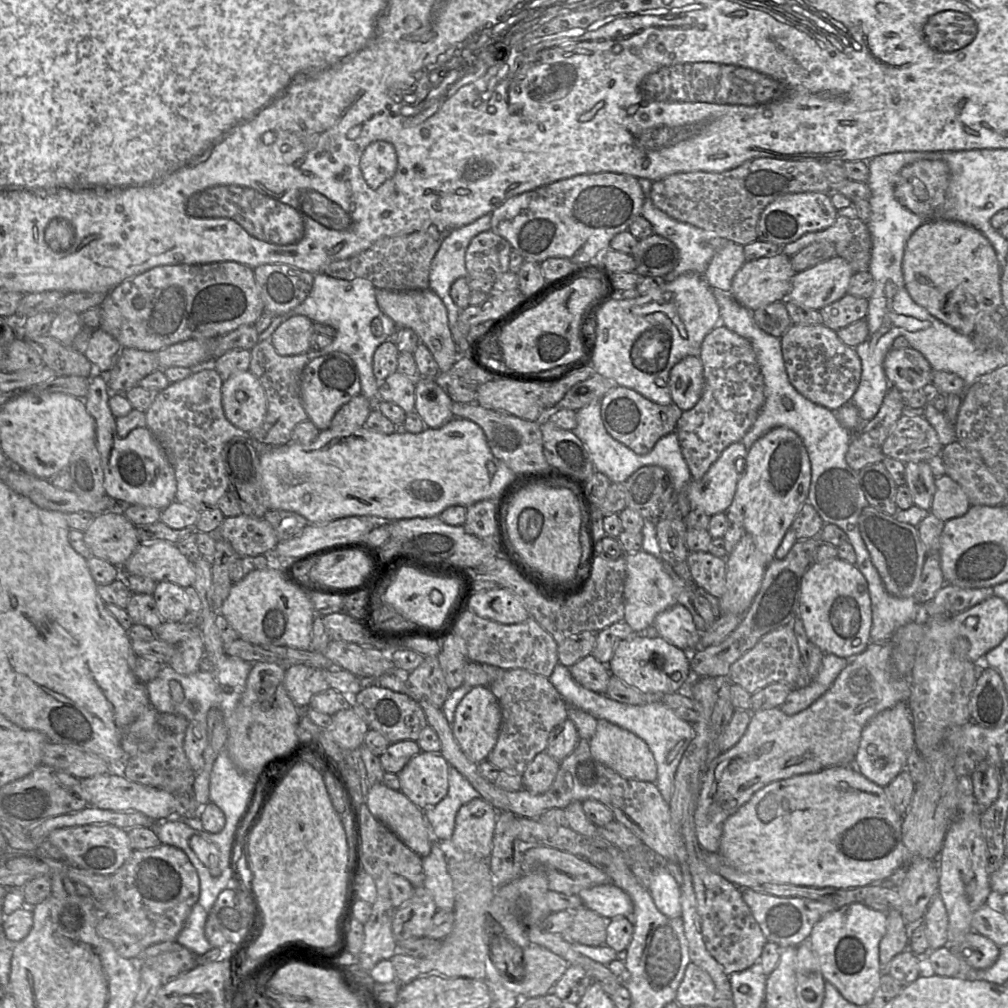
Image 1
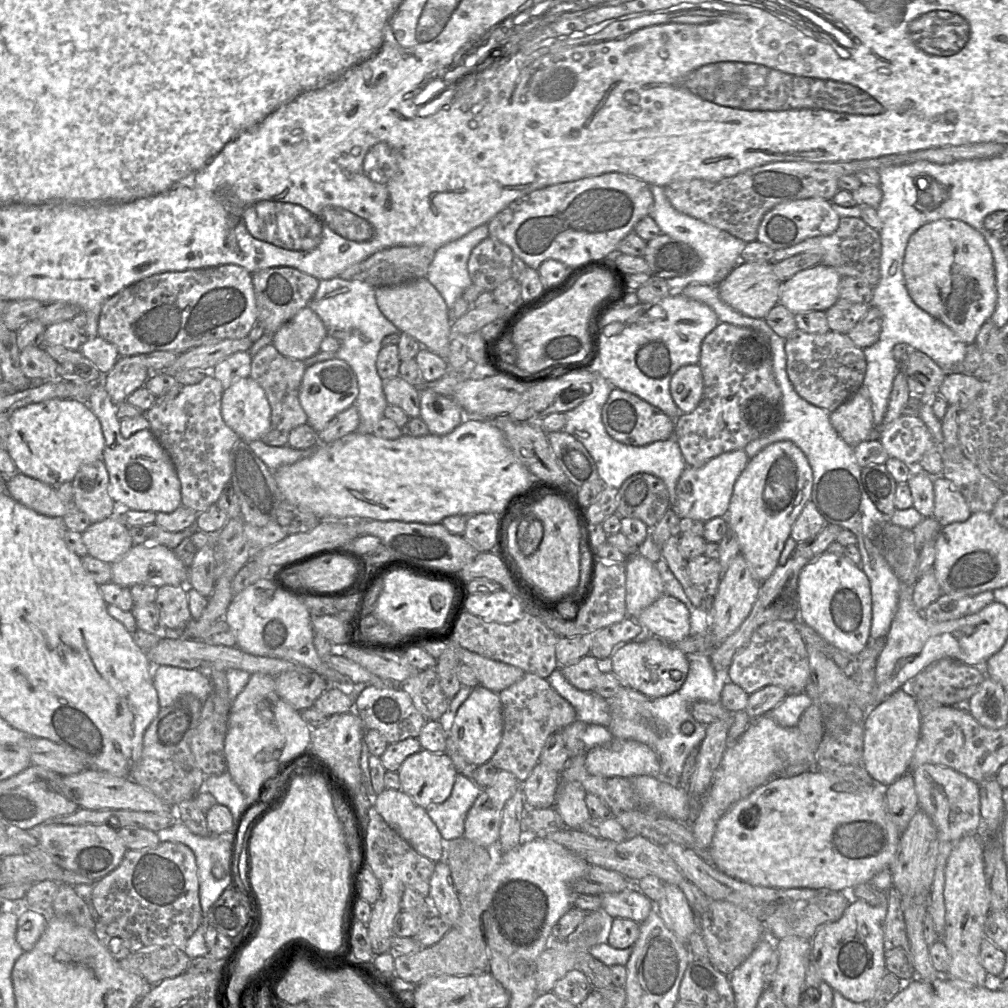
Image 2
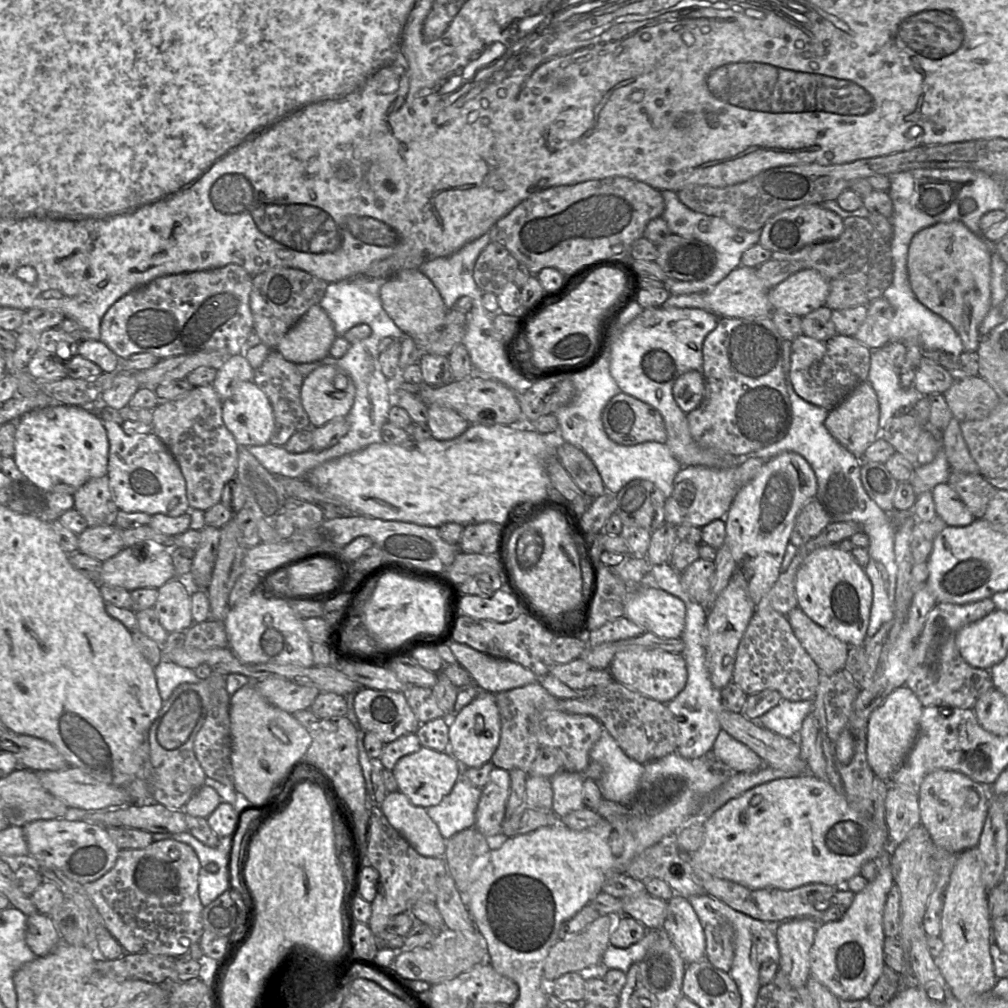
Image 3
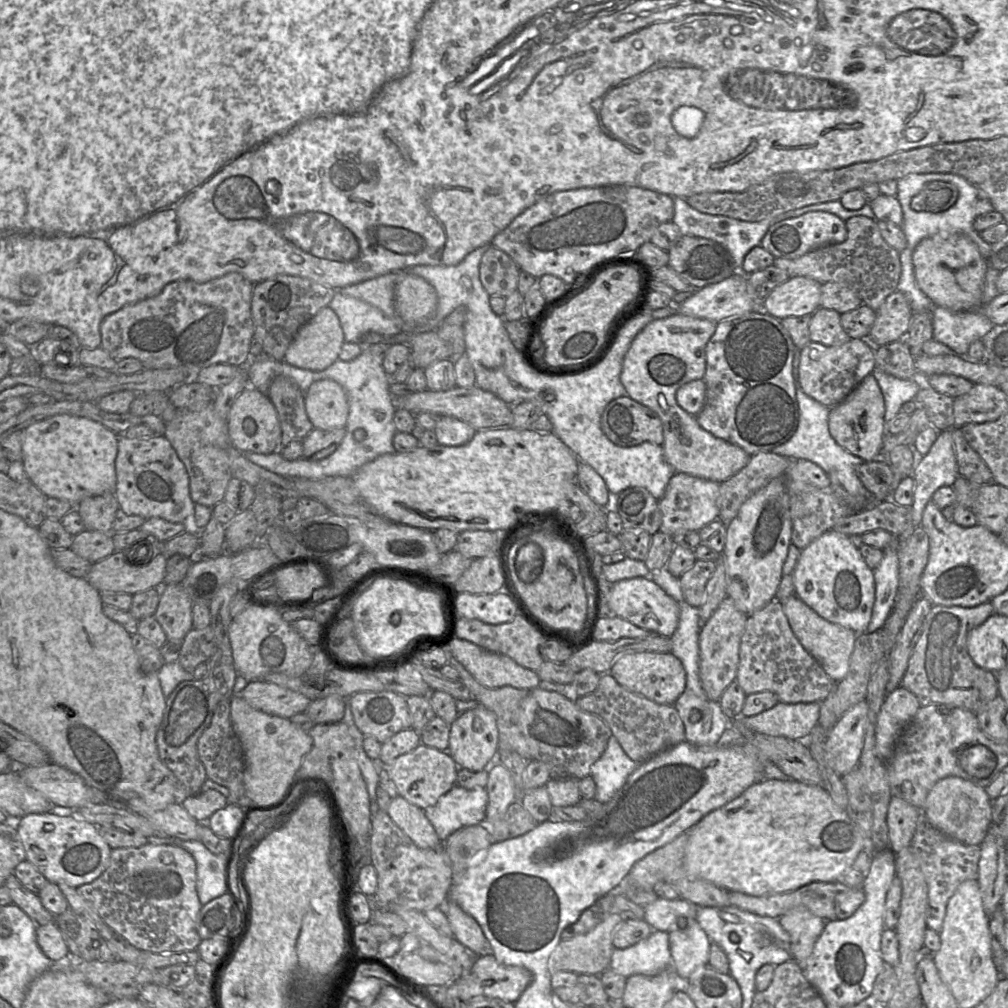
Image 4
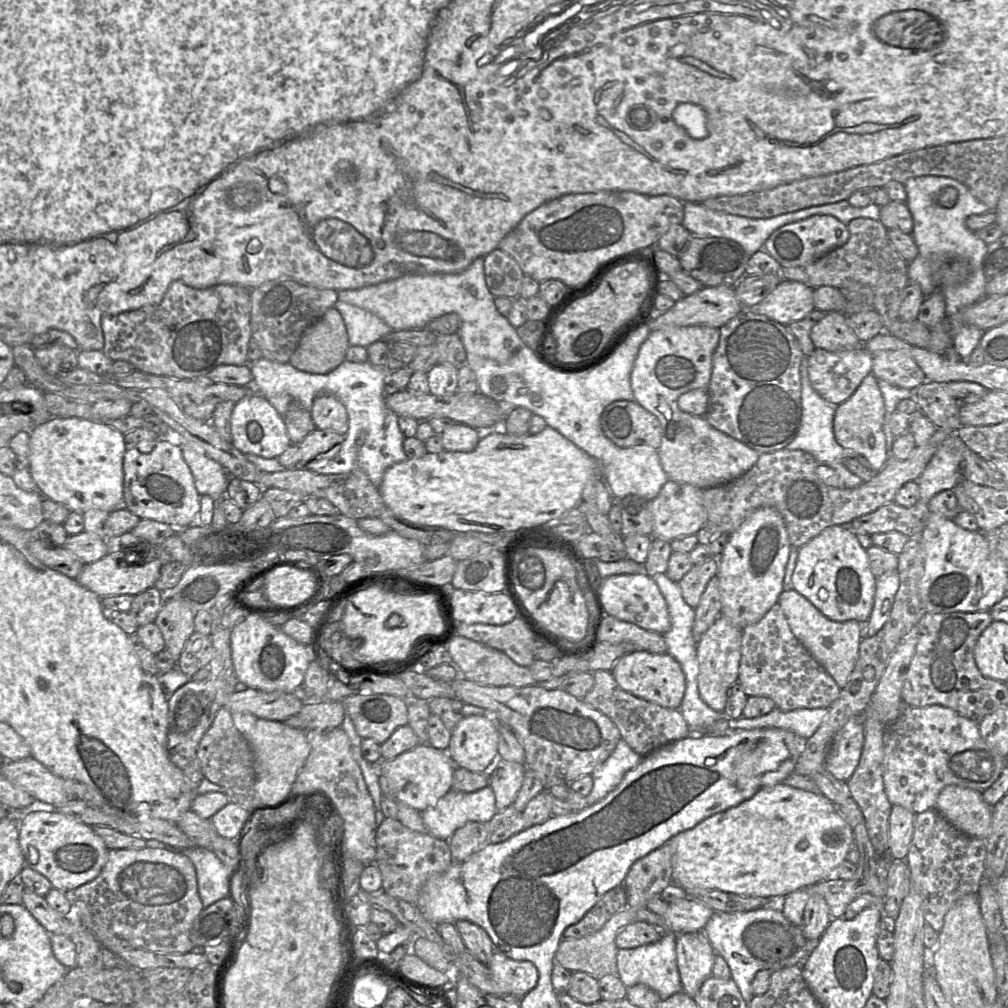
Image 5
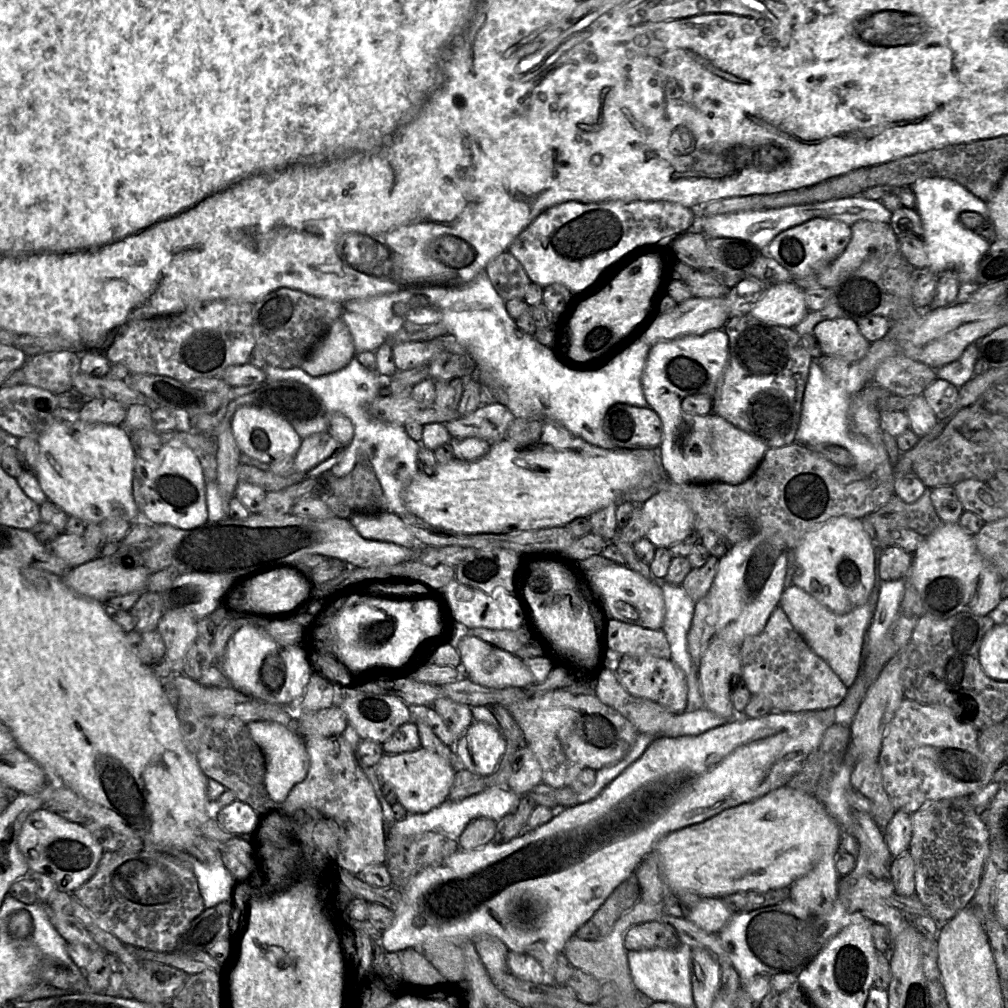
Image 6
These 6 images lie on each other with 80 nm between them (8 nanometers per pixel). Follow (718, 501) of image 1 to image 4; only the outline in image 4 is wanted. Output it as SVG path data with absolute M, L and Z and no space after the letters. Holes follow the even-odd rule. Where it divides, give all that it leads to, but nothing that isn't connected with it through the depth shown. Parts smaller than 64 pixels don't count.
M676 472L667 485L664 496L659 500L661 525L659 531L673 536L686 530L699 531L718 519L717 498L720 483Z

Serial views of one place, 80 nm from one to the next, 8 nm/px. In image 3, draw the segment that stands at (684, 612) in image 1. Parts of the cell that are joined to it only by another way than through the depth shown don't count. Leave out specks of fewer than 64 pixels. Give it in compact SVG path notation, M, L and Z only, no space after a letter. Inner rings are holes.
M655 584L631 587L625 616L661 638L680 638L685 628L684 602Z

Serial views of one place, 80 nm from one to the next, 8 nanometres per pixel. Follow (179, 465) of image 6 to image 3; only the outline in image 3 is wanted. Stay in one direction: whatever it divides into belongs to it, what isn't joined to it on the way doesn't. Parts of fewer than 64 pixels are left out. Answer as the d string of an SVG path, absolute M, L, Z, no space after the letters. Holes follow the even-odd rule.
M101 420L109 440L108 478L112 499L119 510L127 513L145 512L150 516L164 514L177 517L189 506L186 482L174 456L153 433L128 436L120 424Z

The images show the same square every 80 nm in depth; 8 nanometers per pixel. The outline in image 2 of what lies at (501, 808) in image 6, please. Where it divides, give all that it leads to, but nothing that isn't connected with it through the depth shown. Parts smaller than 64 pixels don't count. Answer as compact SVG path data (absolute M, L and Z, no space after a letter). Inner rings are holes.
M458 773L450 796L443 803L426 809L445 842L463 836L467 812L482 789L469 775Z

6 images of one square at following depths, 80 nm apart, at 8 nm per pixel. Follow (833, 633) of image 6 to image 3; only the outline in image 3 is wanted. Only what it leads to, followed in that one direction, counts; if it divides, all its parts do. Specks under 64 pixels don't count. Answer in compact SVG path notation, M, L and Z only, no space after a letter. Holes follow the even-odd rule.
M798 606L790 610L786 617L795 636L816 663L819 671L831 675L843 670L849 650L847 643L829 634Z

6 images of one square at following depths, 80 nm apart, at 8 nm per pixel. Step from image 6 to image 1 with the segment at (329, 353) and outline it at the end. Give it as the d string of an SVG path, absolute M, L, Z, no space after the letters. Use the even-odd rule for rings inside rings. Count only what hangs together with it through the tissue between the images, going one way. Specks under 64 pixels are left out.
M295 315L276 328L270 342L279 355L306 354L311 350L310 340L314 333L311 319L304 315Z

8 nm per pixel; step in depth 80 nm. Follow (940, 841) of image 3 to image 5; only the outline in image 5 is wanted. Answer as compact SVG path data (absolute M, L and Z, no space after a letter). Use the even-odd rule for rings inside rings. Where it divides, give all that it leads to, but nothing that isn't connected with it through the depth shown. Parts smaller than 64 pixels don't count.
M947 785L939 793L934 807L960 832L987 839L991 829L992 815L982 792L958 785Z

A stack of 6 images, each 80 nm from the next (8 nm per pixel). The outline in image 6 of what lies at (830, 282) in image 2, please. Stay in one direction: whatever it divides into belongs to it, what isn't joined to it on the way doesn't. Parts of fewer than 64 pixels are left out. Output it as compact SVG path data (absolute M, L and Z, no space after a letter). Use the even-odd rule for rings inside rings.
M789 281L769 286L749 314L766 323L794 328L808 312L805 291Z

